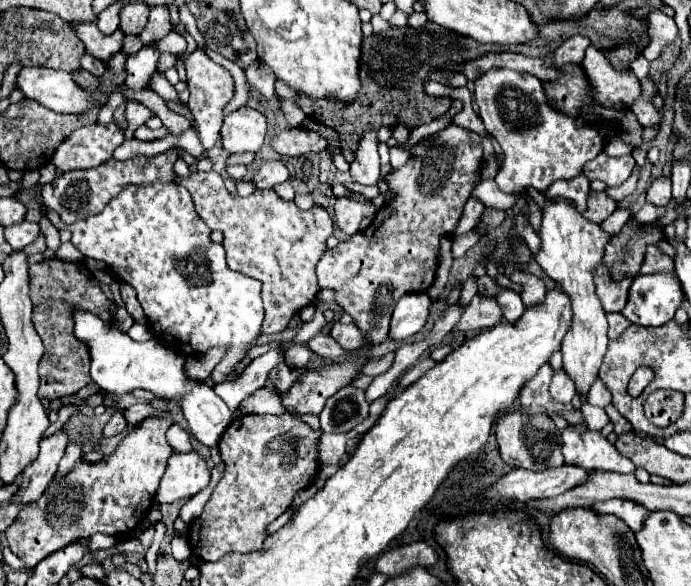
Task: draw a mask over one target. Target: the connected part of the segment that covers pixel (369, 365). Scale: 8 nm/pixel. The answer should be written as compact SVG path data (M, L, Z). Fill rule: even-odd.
M387 353L387 355L383 355L381 359L375 359L375 361L367 361L367 363L361 367L359 375L377 377L377 375L381 375L383 371L387 371L387 369L391 367L391 363L393 363L393 353Z

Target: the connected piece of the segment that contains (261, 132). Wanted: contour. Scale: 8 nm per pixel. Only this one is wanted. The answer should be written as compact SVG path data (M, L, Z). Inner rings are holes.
M241 107L225 117L221 127L221 143L227 153L259 151L267 131L265 117L249 107Z

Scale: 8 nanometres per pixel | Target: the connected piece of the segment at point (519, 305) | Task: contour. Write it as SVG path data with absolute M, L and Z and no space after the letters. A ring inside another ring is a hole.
M503 289L497 295L497 303L503 309L503 317L507 323L517 323L525 311L521 297L513 289Z

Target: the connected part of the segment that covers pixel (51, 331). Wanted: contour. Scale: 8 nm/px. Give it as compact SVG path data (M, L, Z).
M43 259L41 263L29 265L31 277L31 301L33 301L33 325L37 335L45 345L45 353L39 363L39 397L53 401L65 395L73 395L85 385L91 383L89 377L89 349L73 335L73 317L71 311L75 307L93 311L103 321L111 323L111 313L117 305L107 299L91 273L87 273L77 263L67 263L61 259Z

